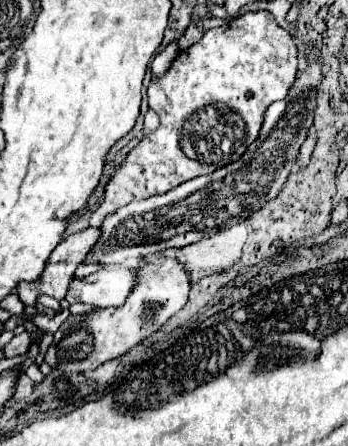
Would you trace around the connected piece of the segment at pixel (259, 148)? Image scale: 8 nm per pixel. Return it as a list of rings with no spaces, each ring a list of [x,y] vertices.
[[[313,47],[313,51],[307,55],[305,67],[291,85],[289,95],[281,101],[271,103],[263,113],[259,137],[247,147],[239,161],[233,161],[227,167],[217,169],[209,175],[185,181],[169,193],[145,201],[133,201],[131,205],[117,209],[117,213],[107,215],[99,227],[101,235],[83,263],[99,263],[101,267],[127,263],[131,259],[145,259],[153,263],[159,257],[165,257],[169,249],[179,249],[197,243],[219,233],[221,229],[239,223],[241,219],[249,217],[255,209],[277,197],[291,169],[295,167],[299,147],[303,145],[307,131],[313,125],[313,111],[317,107],[317,87],[323,79],[321,71],[323,61],[319,61],[319,53]]]

